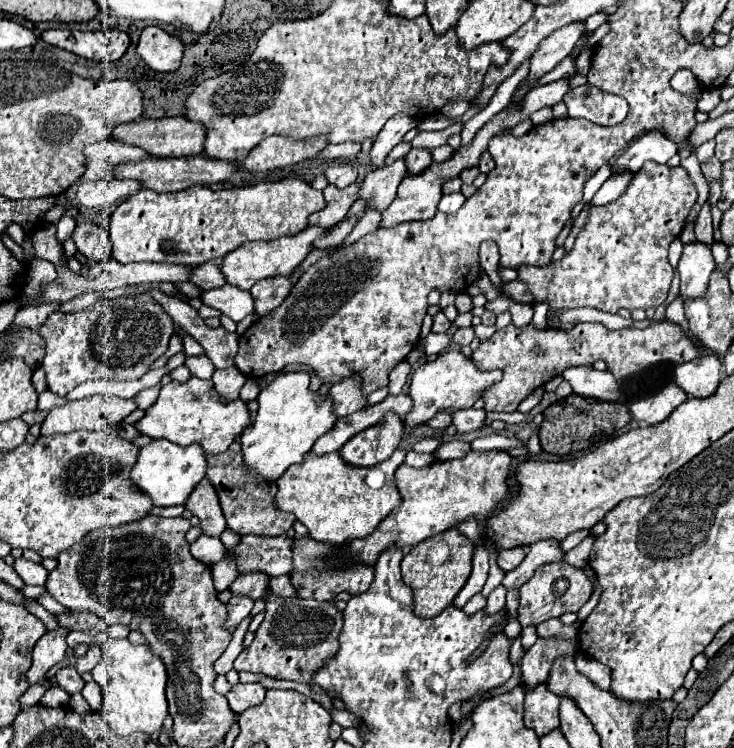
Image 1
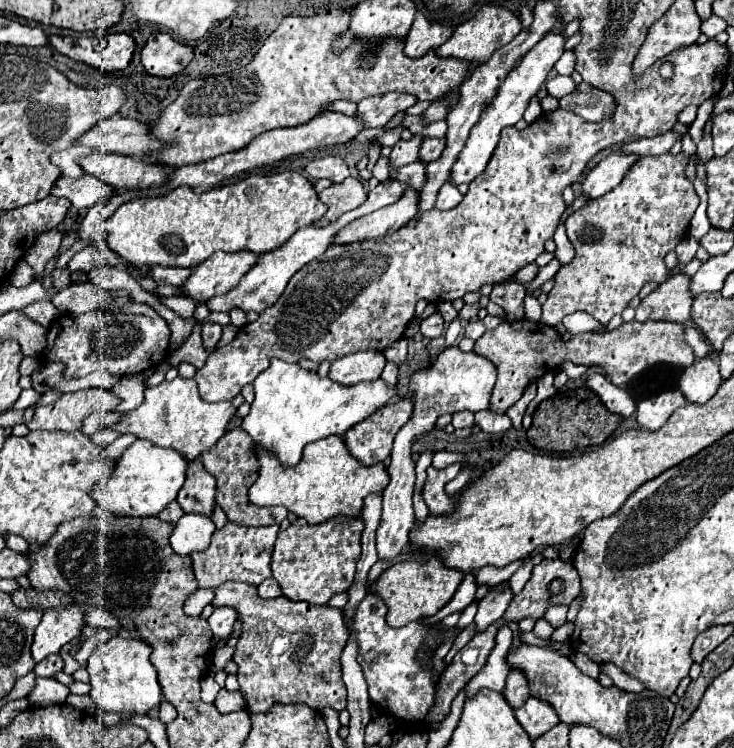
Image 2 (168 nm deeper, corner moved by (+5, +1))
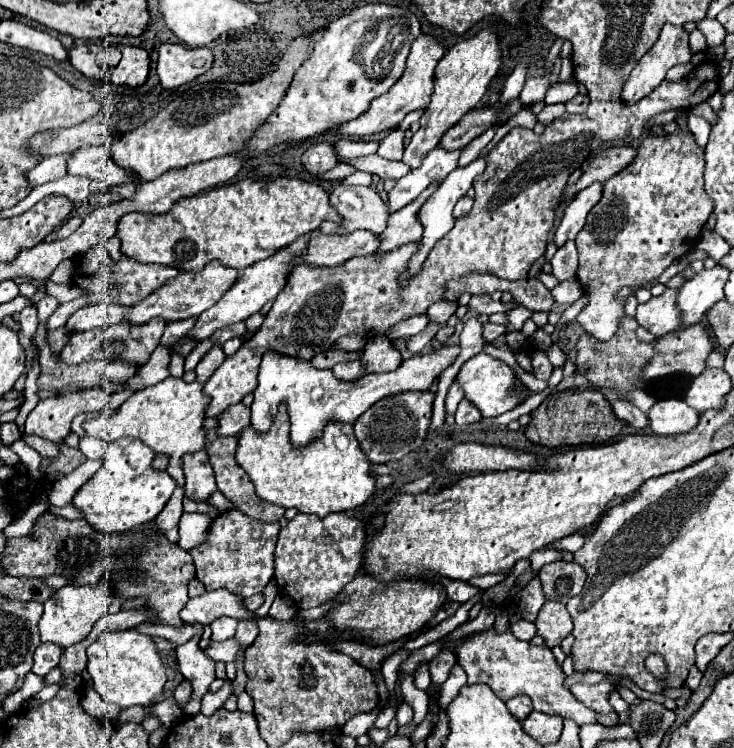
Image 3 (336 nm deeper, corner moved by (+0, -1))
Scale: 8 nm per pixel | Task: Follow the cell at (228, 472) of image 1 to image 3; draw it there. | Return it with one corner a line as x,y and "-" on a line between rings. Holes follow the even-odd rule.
228,436
228,438
216,438
208,448
208,458
210,458
210,464
216,472
216,484
218,484
218,490
234,502
236,508
240,508
246,516
252,516
254,520
264,520
264,522
278,522
282,516
284,516
284,508
282,506
276,506
276,504
270,504
262,498
256,496
254,492
254,484
250,482
248,474
236,464
236,436

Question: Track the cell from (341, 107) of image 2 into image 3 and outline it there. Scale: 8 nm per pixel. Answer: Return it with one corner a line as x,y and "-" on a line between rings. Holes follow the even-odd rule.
368,4
328,24
314,42
312,54
296,70
276,112
268,116
240,152
258,156
276,144
320,136
358,118
370,108
374,98
386,94
398,82
406,68
410,46
418,36
418,18
410,10
388,4

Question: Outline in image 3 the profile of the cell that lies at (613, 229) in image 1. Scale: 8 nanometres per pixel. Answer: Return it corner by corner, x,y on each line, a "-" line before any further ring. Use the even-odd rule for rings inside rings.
676,130
666,136
646,136
636,148
636,158
620,170
616,176
604,182
602,198
590,210
584,230
576,236
576,248
580,254
578,280
590,304
576,318
578,324
598,340
610,340
624,314
624,300
616,298
616,292
624,286
640,288
658,278
678,256
690,252
696,238
714,210
712,198
704,190
704,148
696,144
692,132

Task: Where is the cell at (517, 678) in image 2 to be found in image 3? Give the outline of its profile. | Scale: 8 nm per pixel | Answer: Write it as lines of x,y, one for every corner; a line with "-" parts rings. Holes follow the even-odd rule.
516,696
516,698
508,700
506,706
508,706
510,714
512,714
516,720
524,720
524,718
534,710
534,708
530,706
530,698
528,698
528,696

